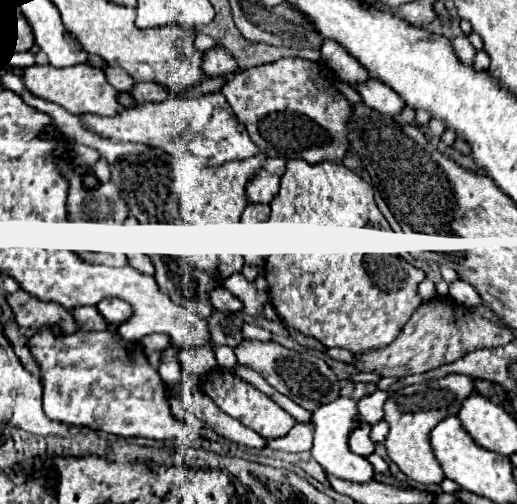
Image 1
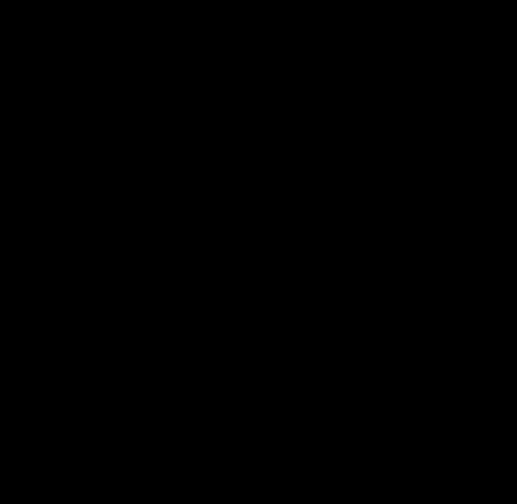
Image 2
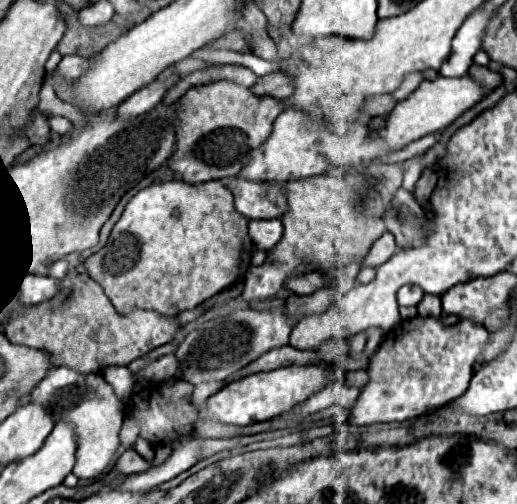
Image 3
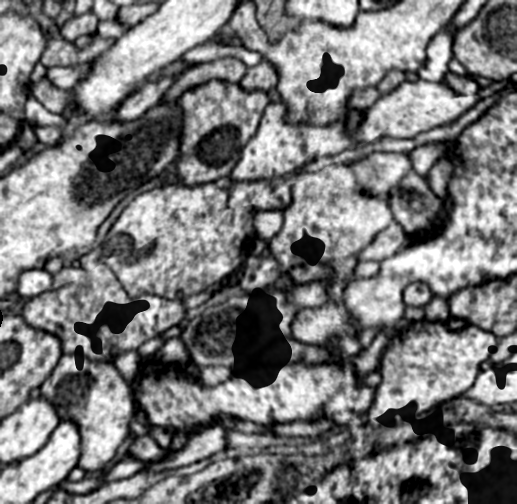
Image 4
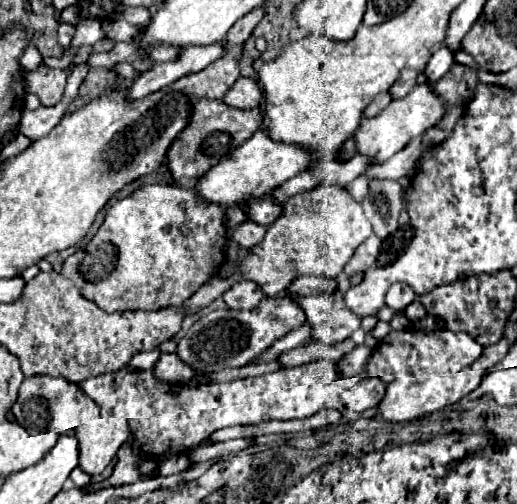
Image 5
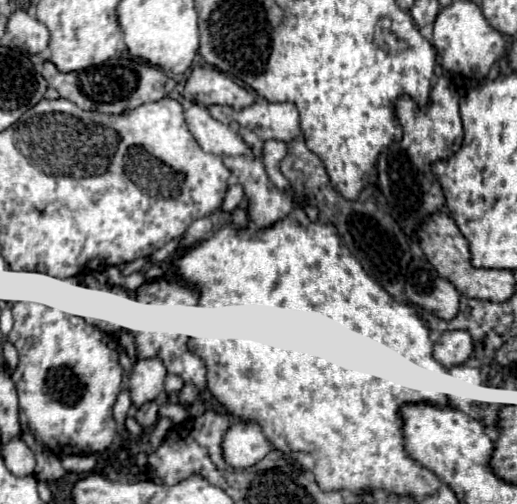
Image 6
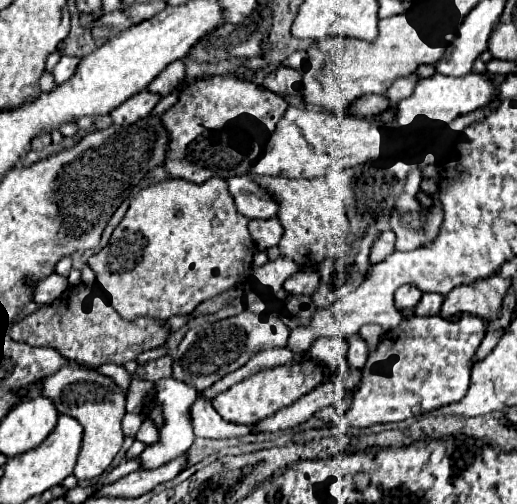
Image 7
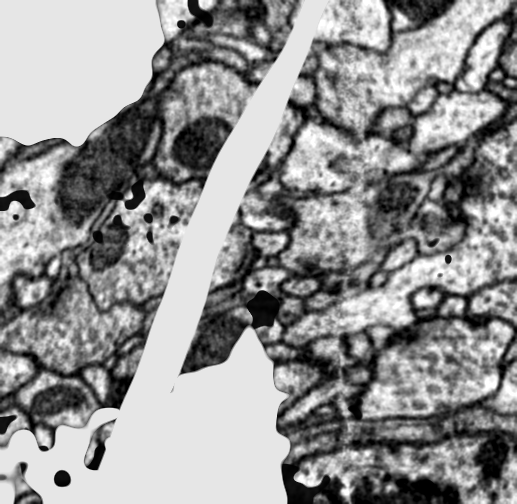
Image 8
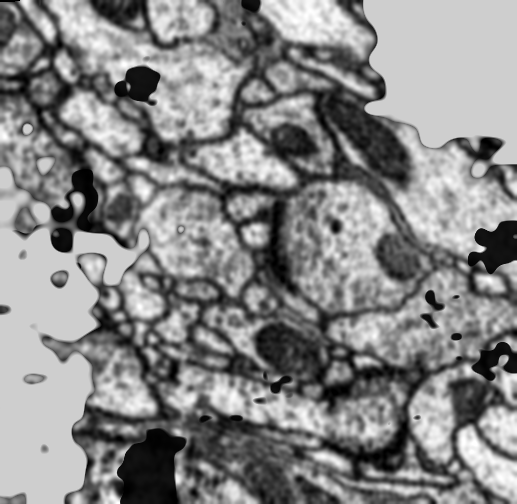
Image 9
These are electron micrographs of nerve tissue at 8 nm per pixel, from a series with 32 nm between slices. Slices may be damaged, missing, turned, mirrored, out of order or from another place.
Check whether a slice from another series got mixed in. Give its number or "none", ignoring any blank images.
6

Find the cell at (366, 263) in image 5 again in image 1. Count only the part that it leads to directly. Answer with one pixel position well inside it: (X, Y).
(139, 261)

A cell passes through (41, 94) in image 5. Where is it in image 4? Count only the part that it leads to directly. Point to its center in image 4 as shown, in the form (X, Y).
(54, 100)

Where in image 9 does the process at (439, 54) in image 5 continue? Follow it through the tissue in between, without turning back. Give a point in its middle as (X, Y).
(63, 64)

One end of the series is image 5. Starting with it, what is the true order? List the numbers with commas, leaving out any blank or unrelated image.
5, 9, 4, 3, 8, 7, 1

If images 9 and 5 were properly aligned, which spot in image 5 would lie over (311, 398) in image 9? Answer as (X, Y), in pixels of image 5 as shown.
(196, 392)

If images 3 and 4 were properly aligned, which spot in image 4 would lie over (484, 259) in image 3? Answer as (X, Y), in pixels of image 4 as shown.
(501, 257)

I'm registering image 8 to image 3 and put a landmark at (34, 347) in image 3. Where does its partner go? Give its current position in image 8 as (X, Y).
(16, 353)

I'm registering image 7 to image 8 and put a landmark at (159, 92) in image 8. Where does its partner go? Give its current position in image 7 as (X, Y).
(169, 105)

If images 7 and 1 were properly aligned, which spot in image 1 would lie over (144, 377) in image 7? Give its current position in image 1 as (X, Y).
(367, 395)

